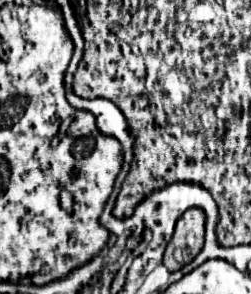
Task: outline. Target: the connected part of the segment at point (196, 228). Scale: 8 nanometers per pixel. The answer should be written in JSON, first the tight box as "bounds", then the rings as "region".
{"bounds":[164,208,204,272],"region":[[[188,208],[176,222],[176,230],[174,236],[170,240],[170,244],[166,246],[166,254],[164,254],[164,266],[170,272],[176,272],[182,268],[182,264],[178,264],[174,260],[174,250],[178,248],[182,252],[184,264],[190,264],[198,252],[204,246],[204,210],[202,208]]]}

